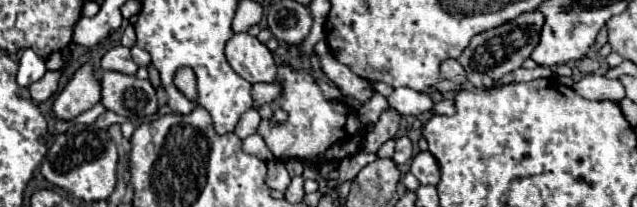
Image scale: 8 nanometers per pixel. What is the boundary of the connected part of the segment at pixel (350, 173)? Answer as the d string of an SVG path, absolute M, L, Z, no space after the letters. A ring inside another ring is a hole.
M356 153L356 157L344 157L344 161L340 161L340 175L336 181L328 181L330 187L336 187L336 185L342 185L344 181L350 181L356 177L356 173L368 165L370 161L374 161L376 155L370 155L370 153Z

